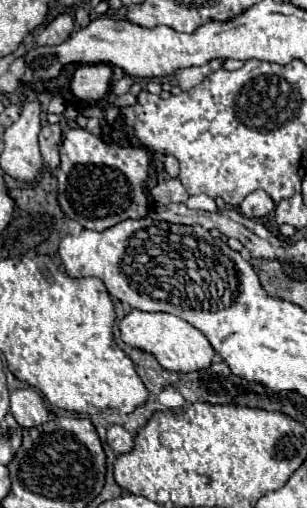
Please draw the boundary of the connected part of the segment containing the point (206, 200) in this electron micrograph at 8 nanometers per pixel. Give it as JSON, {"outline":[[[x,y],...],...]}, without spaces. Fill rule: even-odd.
{"outline":[[[194,195],[194,197],[190,197],[188,201],[186,201],[186,207],[188,209],[202,209],[202,211],[212,211],[212,213],[216,213],[216,201],[212,199],[212,197],[208,197],[208,195]]]}

